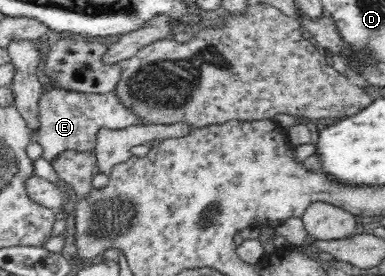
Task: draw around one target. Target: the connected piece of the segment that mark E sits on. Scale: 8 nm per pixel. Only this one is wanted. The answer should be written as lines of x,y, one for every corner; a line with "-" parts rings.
53,87
51,90
41,94
38,104
38,120
40,125
36,129
30,129
30,141
38,144
42,148
42,158
52,162
58,155
69,150
78,152
95,152
96,133
98,129
106,127
108,129
124,129
128,125
140,125
142,120
136,118
136,114
128,108
124,108
122,102
114,92
105,94
87,94
77,91
65,90
62,87

